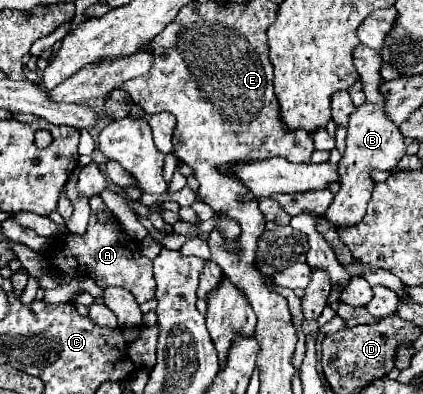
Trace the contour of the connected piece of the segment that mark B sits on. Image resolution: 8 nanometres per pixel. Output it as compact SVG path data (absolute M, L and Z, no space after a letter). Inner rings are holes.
M359 44L353 52L353 64L359 72L361 84L363 84L363 92L367 96L367 102L361 108L355 108L349 124L347 124L347 150L339 162L339 192L335 194L331 206L327 208L327 220L333 226L351 226L351 224L359 224L365 216L367 210L367 202L371 198L371 186L373 186L373 178L371 178L371 168L395 168L399 164L399 160L405 156L405 140L397 128L397 124L387 116L385 112L385 96L379 92L383 80L381 80L381 56L377 50L367 48L363 44Z

